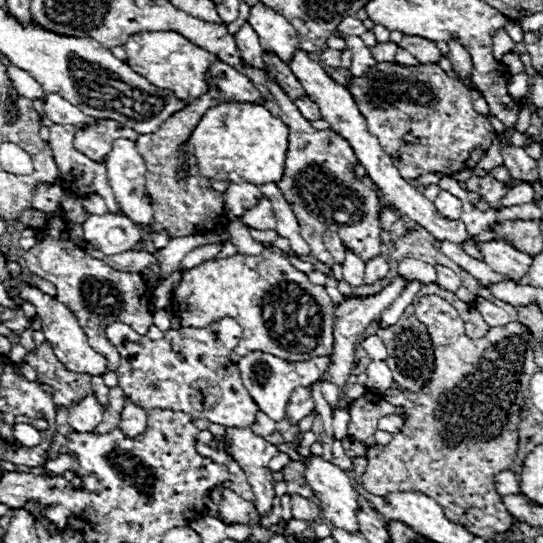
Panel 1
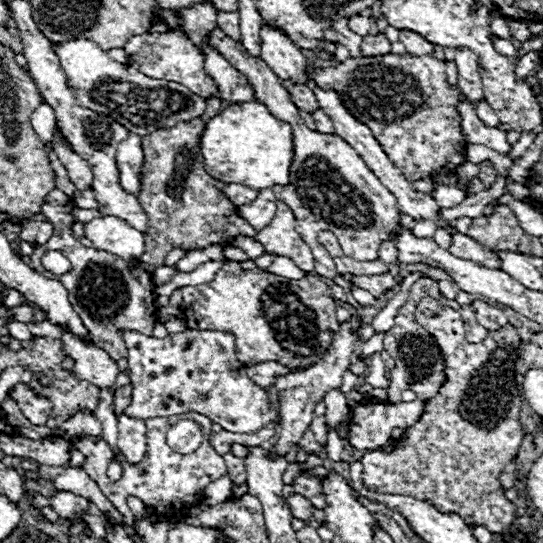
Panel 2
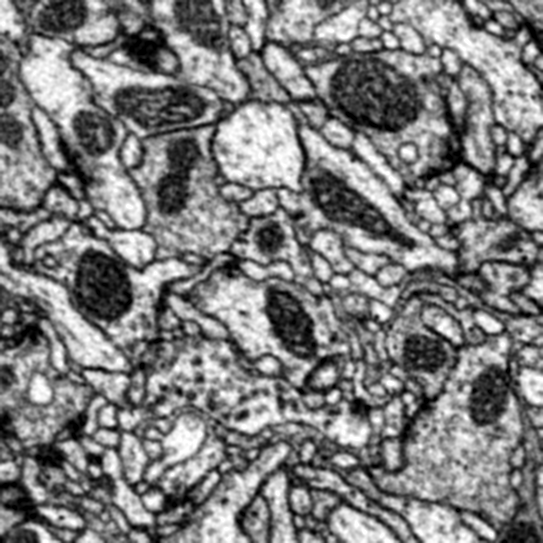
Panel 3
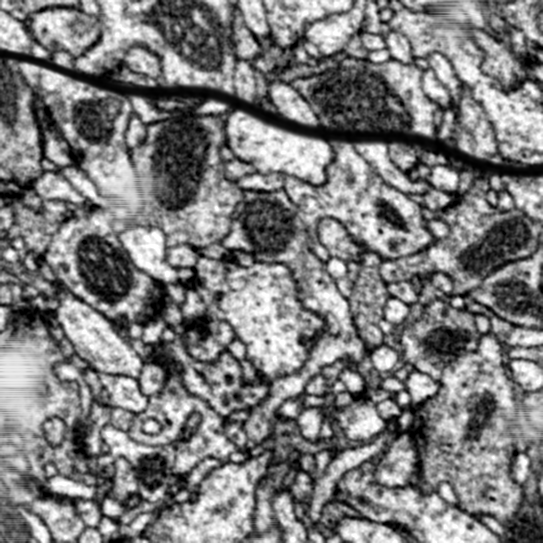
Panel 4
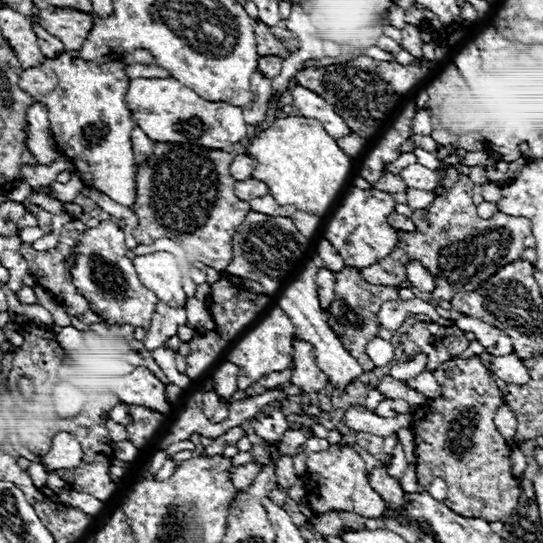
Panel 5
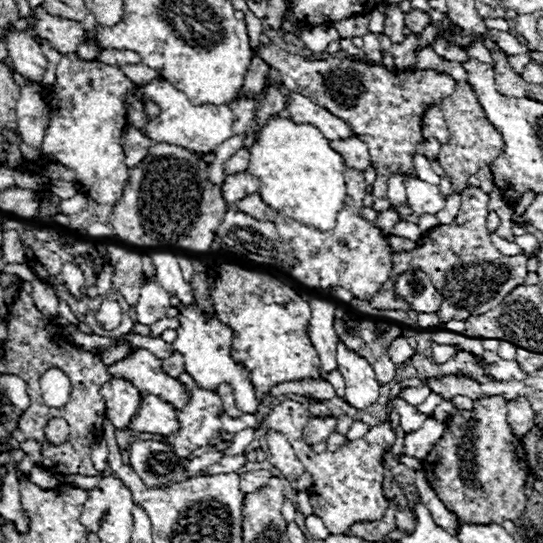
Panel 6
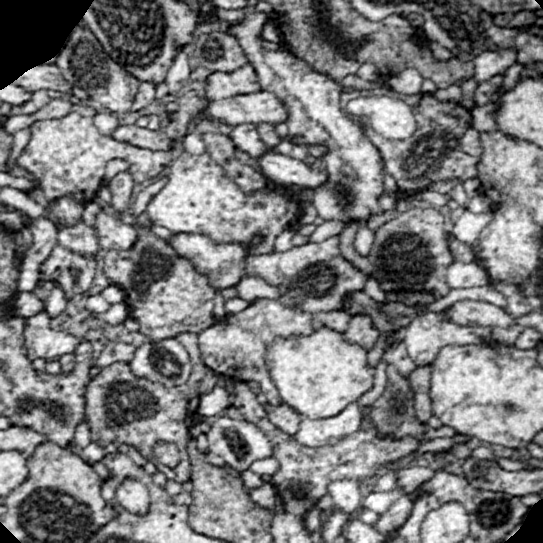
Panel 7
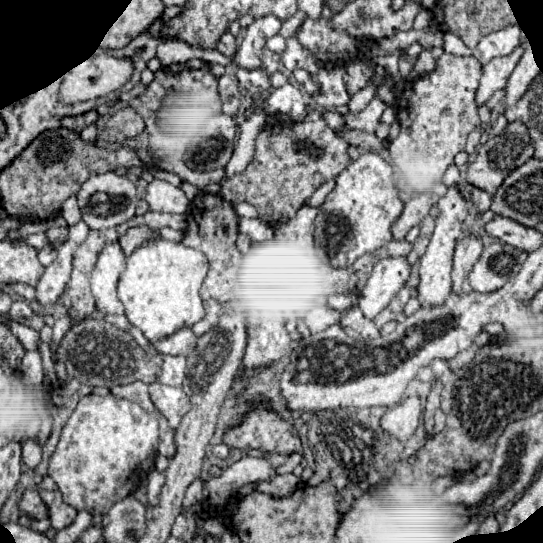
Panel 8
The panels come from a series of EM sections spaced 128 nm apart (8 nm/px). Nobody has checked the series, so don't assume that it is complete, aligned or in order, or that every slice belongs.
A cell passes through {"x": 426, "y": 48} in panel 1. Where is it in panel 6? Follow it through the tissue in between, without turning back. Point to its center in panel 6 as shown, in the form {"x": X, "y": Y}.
{"x": 394, "y": 24}

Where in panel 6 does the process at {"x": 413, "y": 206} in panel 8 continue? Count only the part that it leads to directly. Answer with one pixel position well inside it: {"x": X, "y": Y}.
{"x": 282, "y": 453}

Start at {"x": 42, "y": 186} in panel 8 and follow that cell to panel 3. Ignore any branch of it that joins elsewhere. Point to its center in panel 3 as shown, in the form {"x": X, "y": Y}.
{"x": 478, "y": 149}

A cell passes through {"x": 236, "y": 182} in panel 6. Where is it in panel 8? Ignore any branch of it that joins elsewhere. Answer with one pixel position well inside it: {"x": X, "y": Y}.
{"x": 182, "y": 341}

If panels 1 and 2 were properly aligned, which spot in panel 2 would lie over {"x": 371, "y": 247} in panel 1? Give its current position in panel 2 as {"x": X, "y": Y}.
{"x": 371, "y": 247}

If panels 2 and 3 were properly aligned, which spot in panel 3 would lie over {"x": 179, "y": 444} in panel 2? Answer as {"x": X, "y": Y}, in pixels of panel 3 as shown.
{"x": 179, "y": 444}

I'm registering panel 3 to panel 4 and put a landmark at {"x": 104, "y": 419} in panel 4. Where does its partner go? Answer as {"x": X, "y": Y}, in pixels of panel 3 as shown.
{"x": 103, "y": 425}

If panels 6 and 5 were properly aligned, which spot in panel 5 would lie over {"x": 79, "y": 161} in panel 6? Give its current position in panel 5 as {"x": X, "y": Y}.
{"x": 86, "y": 155}

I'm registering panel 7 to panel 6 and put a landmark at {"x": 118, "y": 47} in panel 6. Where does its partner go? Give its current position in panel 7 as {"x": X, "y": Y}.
{"x": 541, "y": 334}

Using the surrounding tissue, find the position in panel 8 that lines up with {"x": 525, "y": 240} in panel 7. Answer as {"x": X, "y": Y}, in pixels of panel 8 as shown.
{"x": 241, "y": 525}

